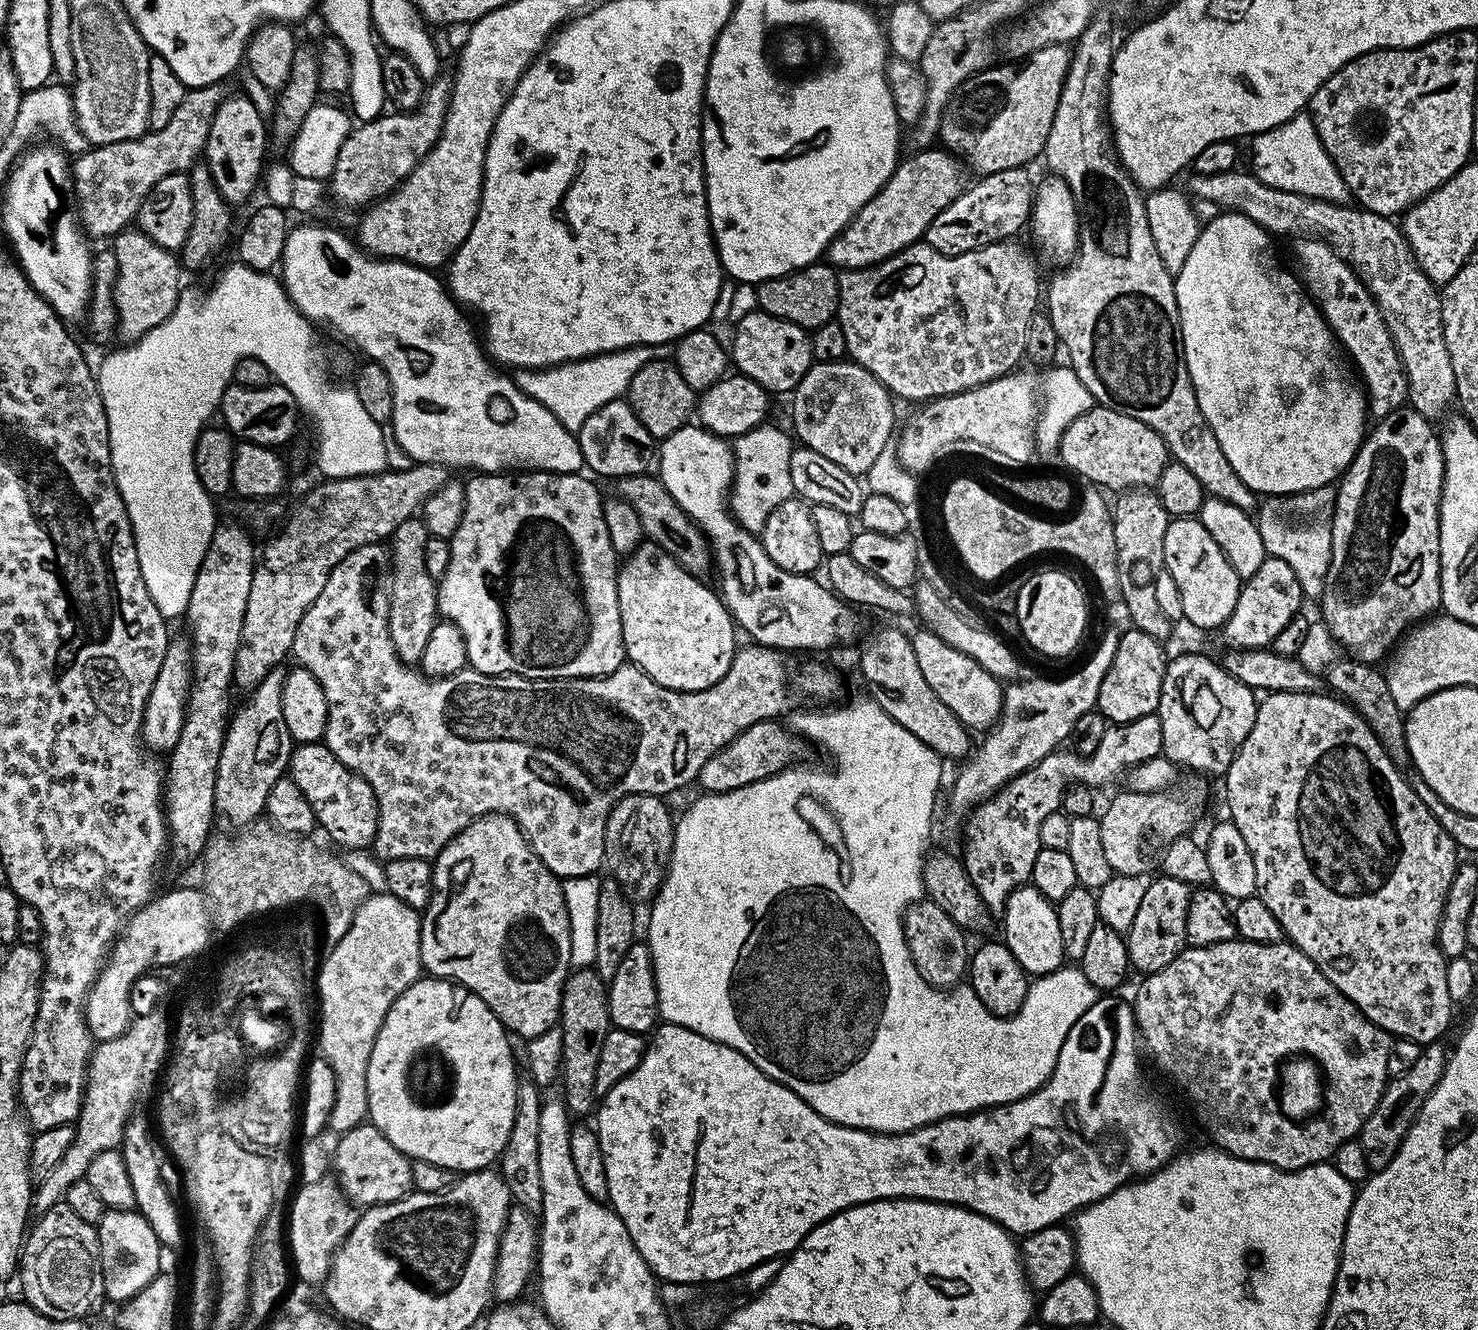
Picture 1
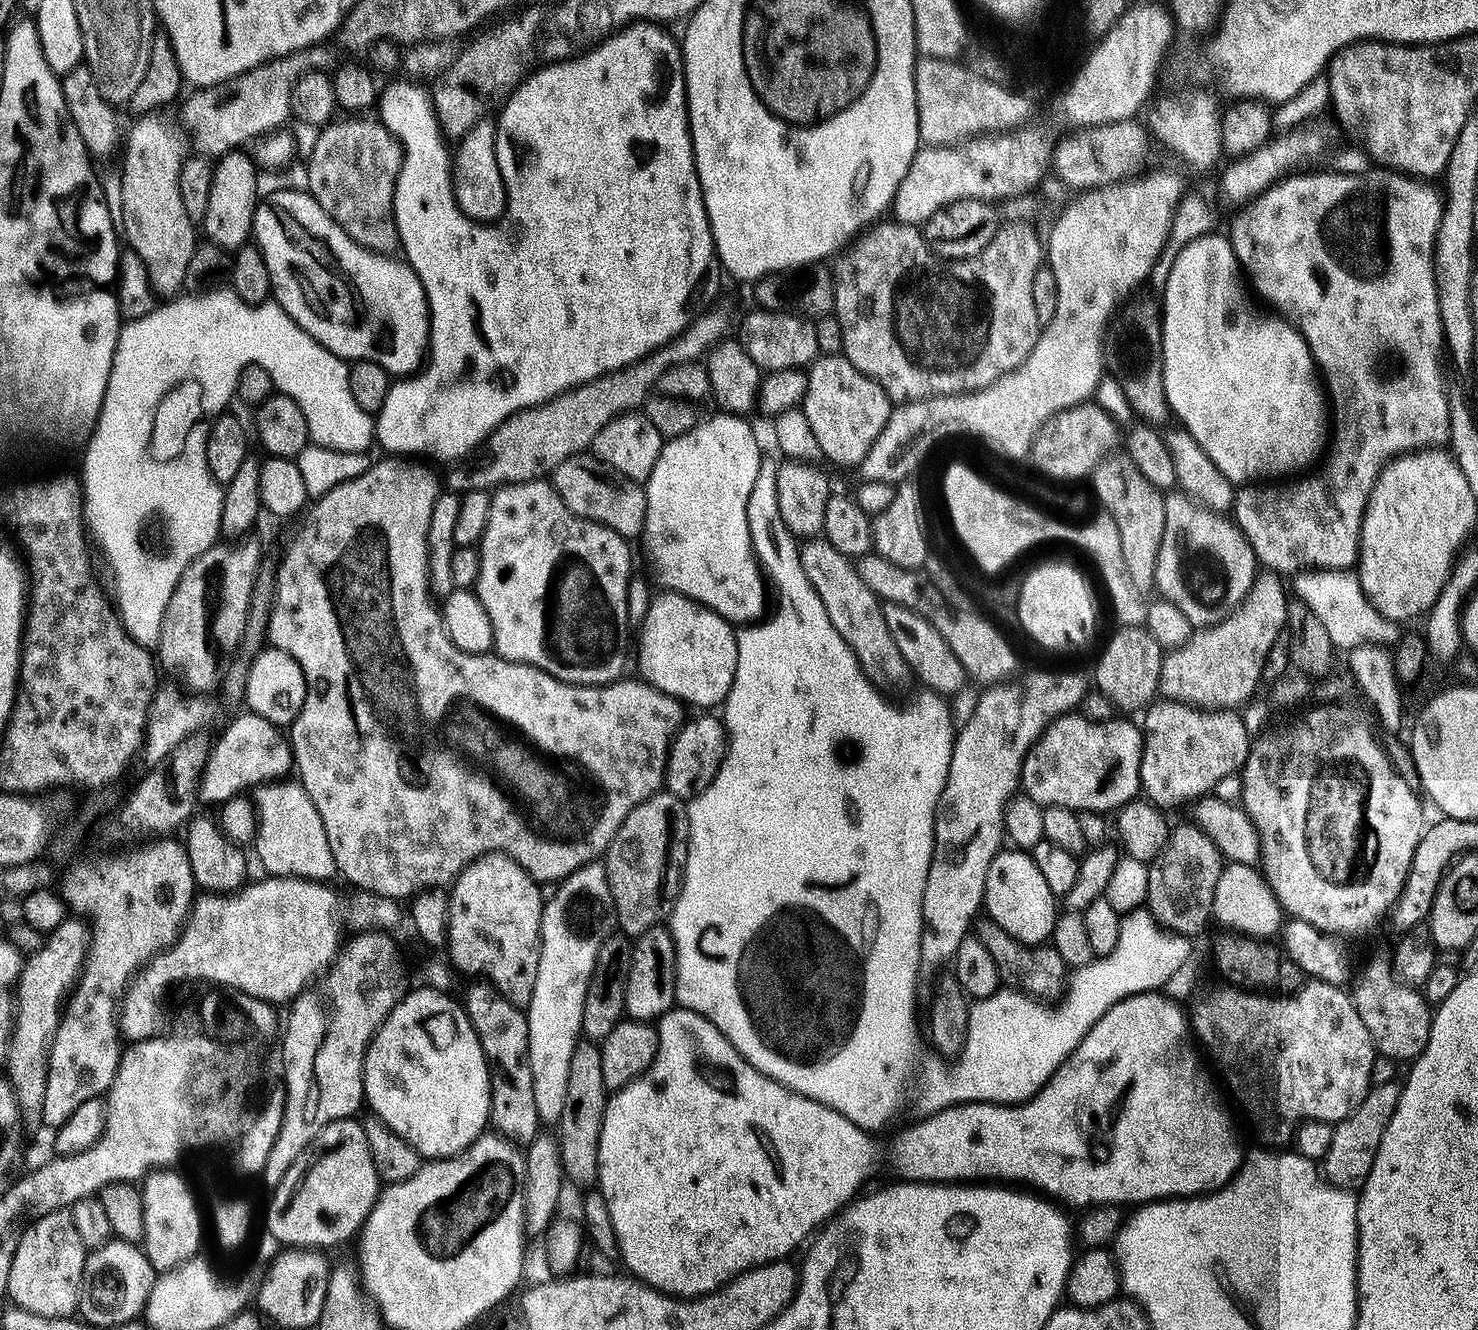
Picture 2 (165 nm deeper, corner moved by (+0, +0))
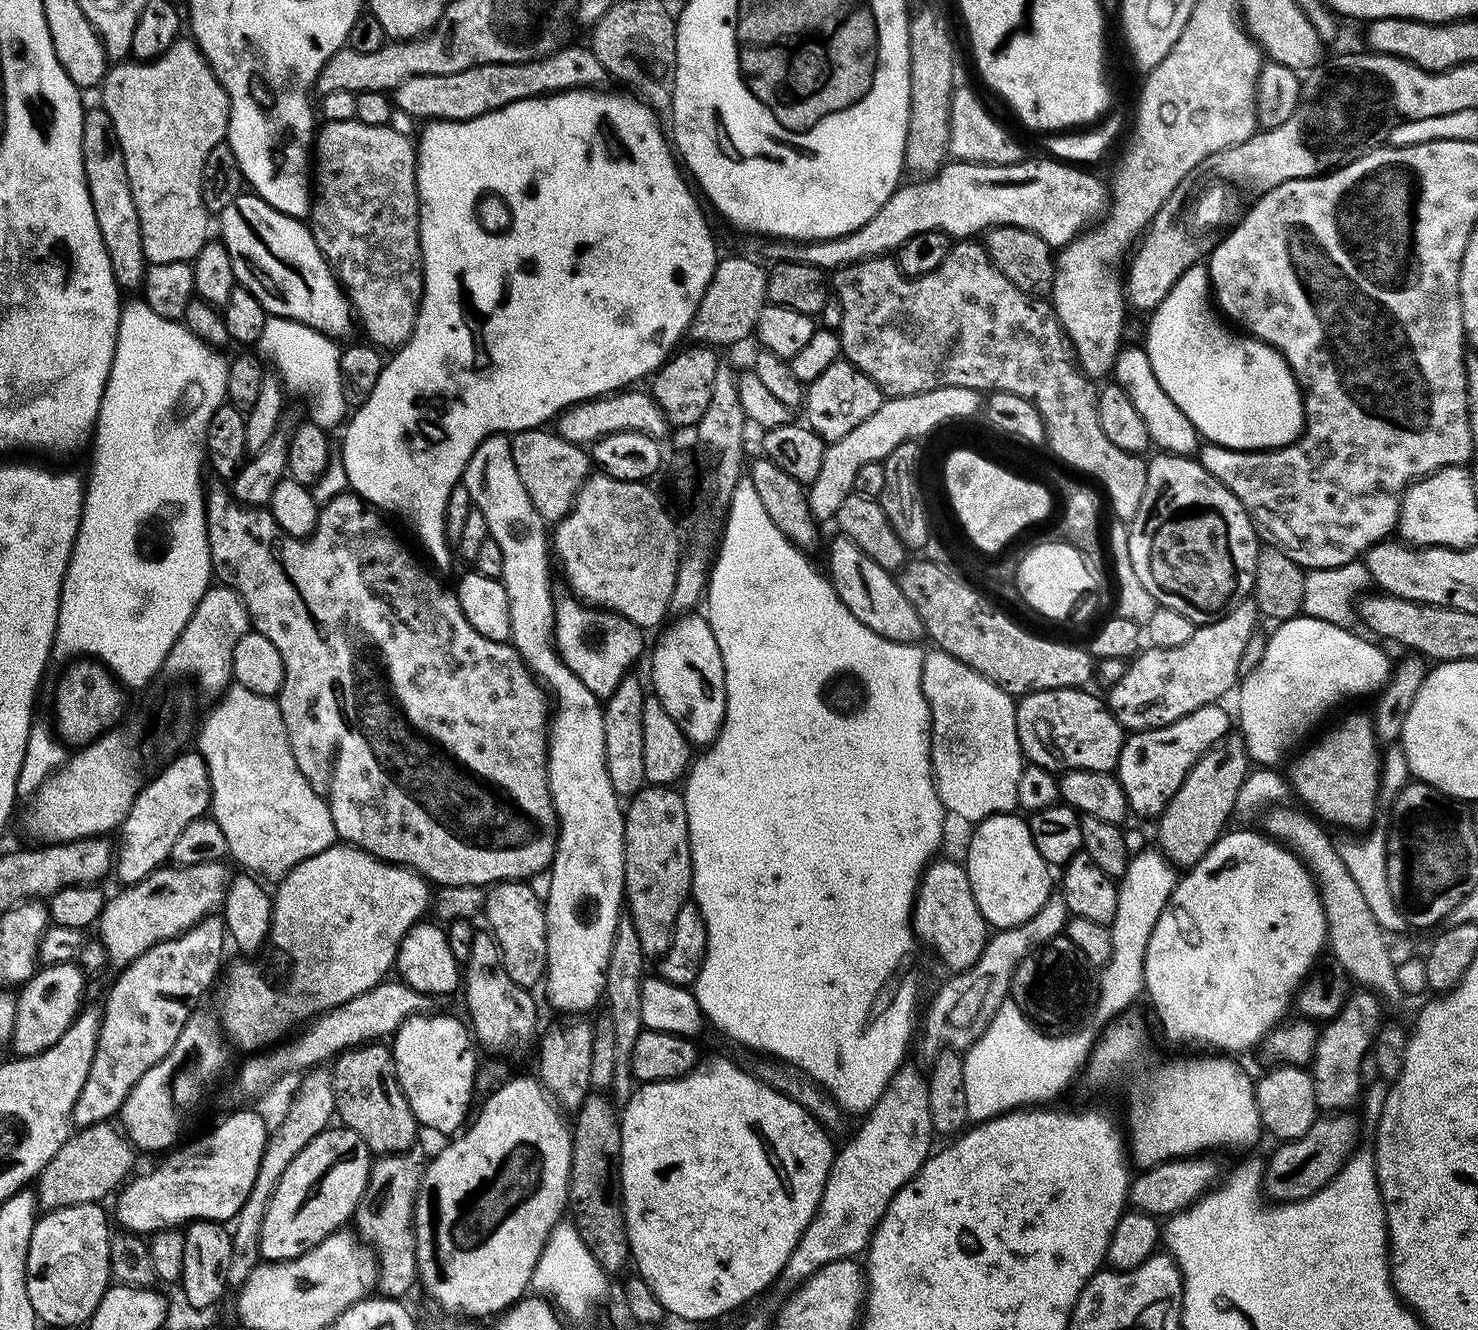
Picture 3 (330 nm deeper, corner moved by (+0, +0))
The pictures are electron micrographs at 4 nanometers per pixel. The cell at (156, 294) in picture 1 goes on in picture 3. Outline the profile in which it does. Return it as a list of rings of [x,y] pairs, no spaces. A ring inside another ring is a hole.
[[[177,38],[161,56],[157,56],[154,60],[128,58],[123,62],[113,63],[102,81],[103,88],[104,101],[102,101],[102,107],[105,114],[110,118],[112,130],[116,133],[116,141],[120,147],[120,152],[124,155],[126,174],[130,178],[130,194],[134,194],[134,206],[138,210],[138,222],[142,230],[142,250],[144,251],[145,261],[149,265],[195,261],[196,256],[210,240],[210,236],[208,236],[210,213],[205,210],[204,203],[202,202],[202,166],[206,166],[206,154],[210,154],[210,150],[214,150],[214,146],[225,143],[226,137],[230,132],[228,95],[226,90],[218,82],[218,78],[208,64],[207,58],[200,53],[200,48],[195,40],[191,38]]]

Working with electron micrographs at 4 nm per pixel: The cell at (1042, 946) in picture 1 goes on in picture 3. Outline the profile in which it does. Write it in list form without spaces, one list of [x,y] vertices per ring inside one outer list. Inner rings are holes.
[[[1001,814],[989,816],[987,820],[975,825],[976,837],[968,844],[968,860],[966,859],[966,875],[972,896],[976,899],[978,910],[984,916],[985,922],[993,929],[1019,928],[1042,910],[1042,906],[1053,895],[1050,866],[1038,854],[1038,846],[1034,846],[1031,827],[1023,824],[1016,814]]]

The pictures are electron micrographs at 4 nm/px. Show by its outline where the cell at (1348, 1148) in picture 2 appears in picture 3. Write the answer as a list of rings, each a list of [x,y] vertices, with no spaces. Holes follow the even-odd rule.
[[[1344,1110],[1321,1115],[1310,1126],[1310,1130],[1302,1134],[1302,1138],[1283,1141],[1280,1149],[1272,1157],[1267,1157],[1262,1188],[1269,1201],[1304,1200],[1322,1191],[1344,1169],[1345,1162],[1351,1160],[1357,1151],[1356,1135],[1360,1132],[1359,1122],[1348,1115],[1352,1114]]]

